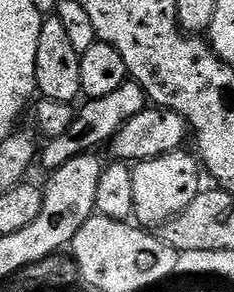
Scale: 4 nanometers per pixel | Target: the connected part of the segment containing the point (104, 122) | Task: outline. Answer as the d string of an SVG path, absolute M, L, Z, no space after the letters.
M126 81L109 96L102 99L89 99L82 102L80 107L74 114L67 133L48 140L40 148L39 163L46 167L46 172L55 172L75 157L96 152L98 150L96 147L104 148L113 135L119 133L119 129L123 129L123 125L127 125L127 121L131 121L131 117L135 117L135 113L146 110L147 100L144 89L138 83Z

